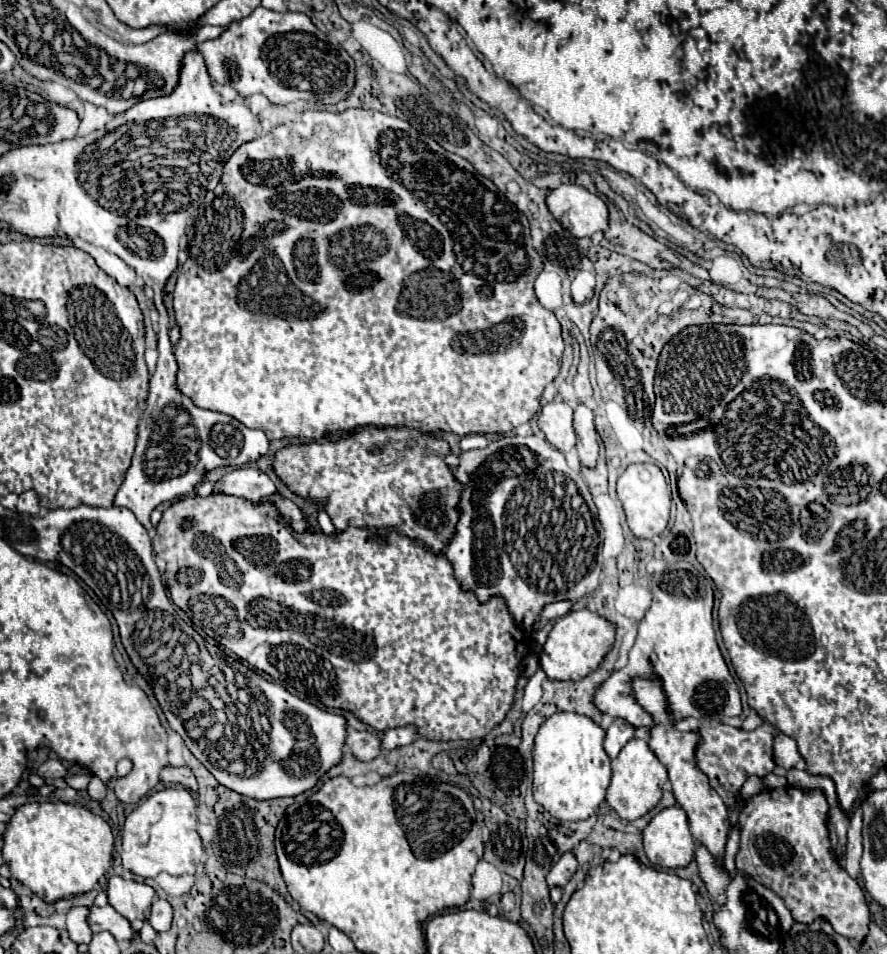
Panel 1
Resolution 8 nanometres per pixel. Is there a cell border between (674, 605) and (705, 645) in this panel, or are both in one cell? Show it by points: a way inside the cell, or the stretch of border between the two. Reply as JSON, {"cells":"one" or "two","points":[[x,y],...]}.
{"cells":"one","points":[[694,635],[706,641]]}

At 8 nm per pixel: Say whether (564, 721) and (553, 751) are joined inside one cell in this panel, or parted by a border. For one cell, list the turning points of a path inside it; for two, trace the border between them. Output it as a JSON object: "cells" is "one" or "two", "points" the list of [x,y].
{"cells":"one","points":[[558,736]]}

